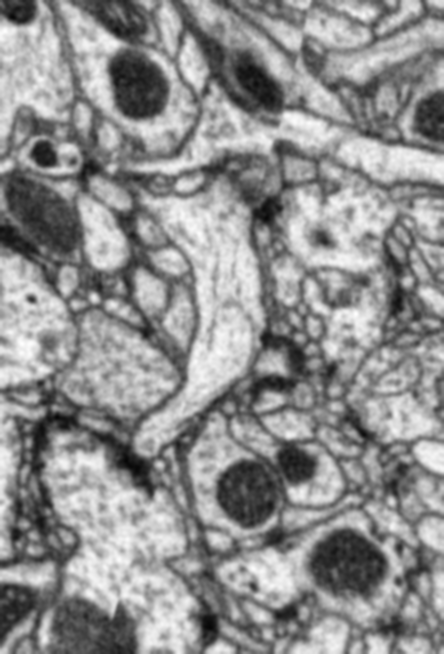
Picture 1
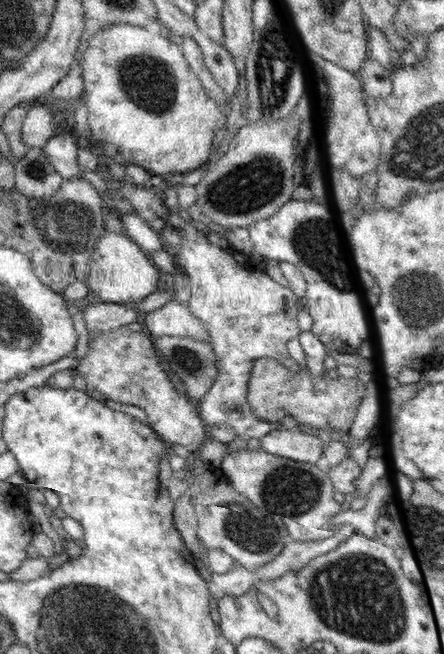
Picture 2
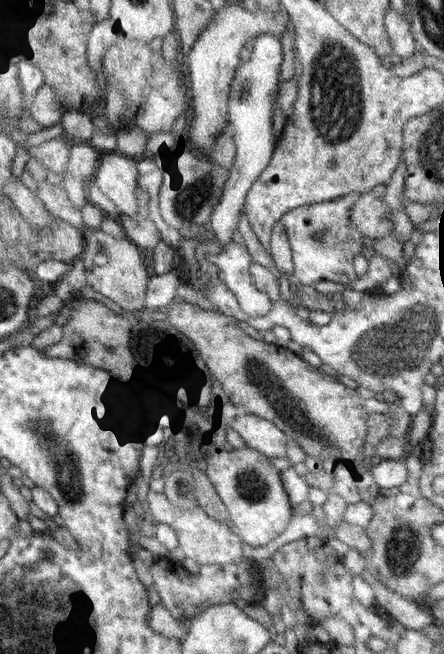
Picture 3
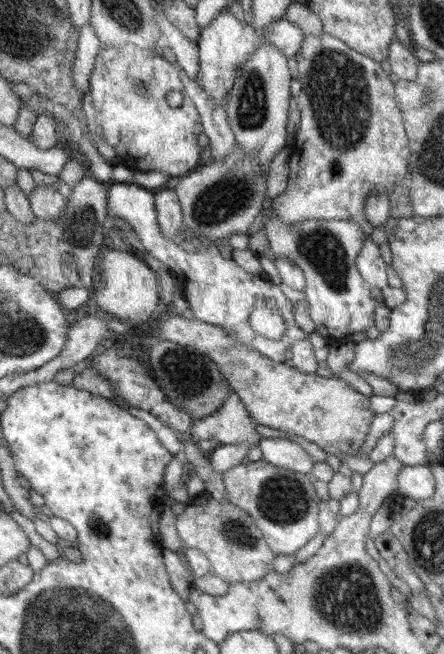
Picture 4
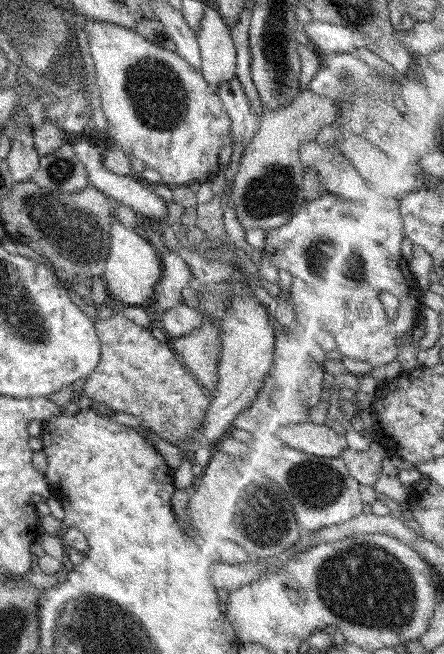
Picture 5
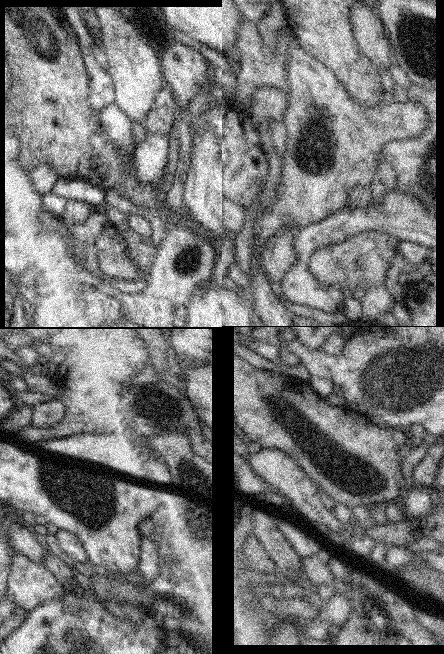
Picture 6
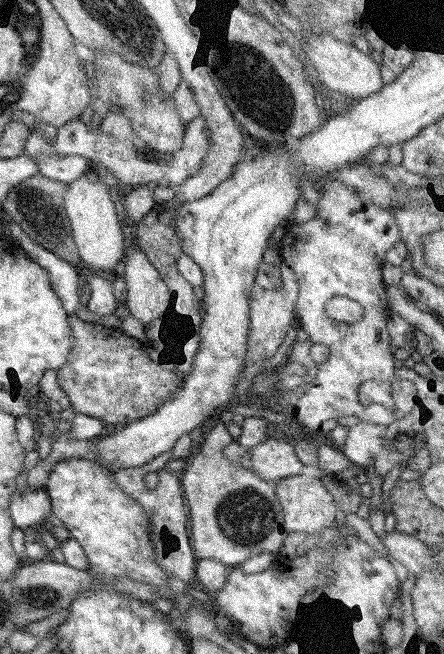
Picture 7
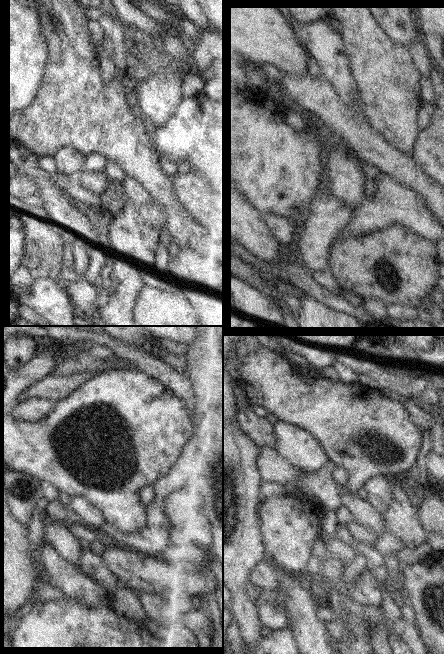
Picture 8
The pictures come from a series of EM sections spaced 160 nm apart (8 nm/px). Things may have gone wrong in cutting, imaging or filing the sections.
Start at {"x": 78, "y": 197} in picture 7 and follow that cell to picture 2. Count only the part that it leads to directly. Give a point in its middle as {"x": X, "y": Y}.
{"x": 121, "y": 273}

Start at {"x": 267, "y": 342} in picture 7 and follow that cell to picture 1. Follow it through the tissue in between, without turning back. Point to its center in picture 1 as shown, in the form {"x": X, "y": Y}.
{"x": 286, "y": 277}

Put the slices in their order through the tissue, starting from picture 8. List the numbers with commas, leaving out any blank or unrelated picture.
8, 6, 3, 4, 2, 5, 1, 7

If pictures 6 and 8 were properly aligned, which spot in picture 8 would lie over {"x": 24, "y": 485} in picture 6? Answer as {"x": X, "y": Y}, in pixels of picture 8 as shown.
{"x": 37, "y": 460}

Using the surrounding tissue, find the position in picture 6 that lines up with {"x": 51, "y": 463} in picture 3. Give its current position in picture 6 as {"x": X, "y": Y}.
{"x": 71, "y": 508}

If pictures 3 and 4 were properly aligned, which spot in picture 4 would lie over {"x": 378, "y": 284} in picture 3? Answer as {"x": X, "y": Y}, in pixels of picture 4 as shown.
{"x": 394, "y": 296}

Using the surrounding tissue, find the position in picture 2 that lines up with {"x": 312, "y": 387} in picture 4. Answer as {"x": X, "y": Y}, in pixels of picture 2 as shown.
{"x": 321, "y": 380}

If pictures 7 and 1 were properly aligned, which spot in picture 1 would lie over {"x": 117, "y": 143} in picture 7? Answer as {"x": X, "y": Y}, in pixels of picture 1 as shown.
{"x": 113, "y": 137}

